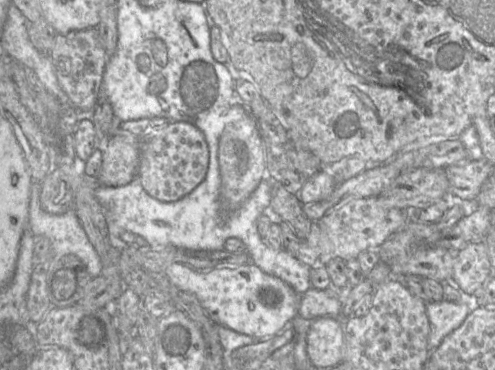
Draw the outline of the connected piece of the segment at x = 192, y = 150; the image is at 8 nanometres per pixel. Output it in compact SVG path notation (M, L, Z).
M174 122L139 138L138 178L144 190L162 202L175 202L191 193L206 177L209 149L203 133L187 122Z

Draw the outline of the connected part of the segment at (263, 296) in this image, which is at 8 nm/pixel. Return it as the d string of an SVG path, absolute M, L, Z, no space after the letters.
M172 263L165 270L170 282L181 290L193 293L217 325L265 341L281 334L285 324L298 315L298 295L281 279L263 272L253 263L235 268L199 271L188 265Z

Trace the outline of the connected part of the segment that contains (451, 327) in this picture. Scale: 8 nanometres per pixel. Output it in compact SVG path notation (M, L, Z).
M468 299L461 302L441 300L427 303L426 310L430 324L429 352L439 347L443 339L463 323L473 306Z

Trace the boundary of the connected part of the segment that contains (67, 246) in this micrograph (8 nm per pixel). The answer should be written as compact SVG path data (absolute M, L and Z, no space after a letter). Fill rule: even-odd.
M33 181L31 185L27 227L35 237L45 236L50 240L52 252L56 255L56 257L61 257L66 254L76 255L85 264L88 273L93 278L98 277L104 267L103 261L90 242L75 211L68 211L61 215L52 215L45 212L41 208L39 201L40 190L40 183Z

